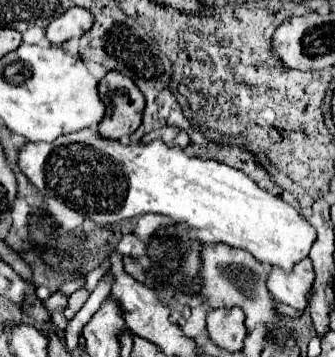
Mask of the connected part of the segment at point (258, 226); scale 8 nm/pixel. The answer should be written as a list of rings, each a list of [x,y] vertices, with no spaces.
[[[86,127],[76,133],[58,137],[52,143],[24,143],[18,149],[16,159],[26,179],[42,193],[60,199],[68,205],[82,209],[82,213],[94,223],[118,223],[144,213],[160,213],[172,217],[176,223],[186,223],[192,229],[208,231],[214,239],[228,243],[230,247],[250,251],[258,261],[284,271],[292,271],[296,263],[308,257],[312,243],[316,241],[316,229],[286,201],[260,189],[248,175],[218,161],[200,159],[188,155],[176,145],[168,145],[162,139],[150,143],[120,143],[102,137],[96,129]]]

